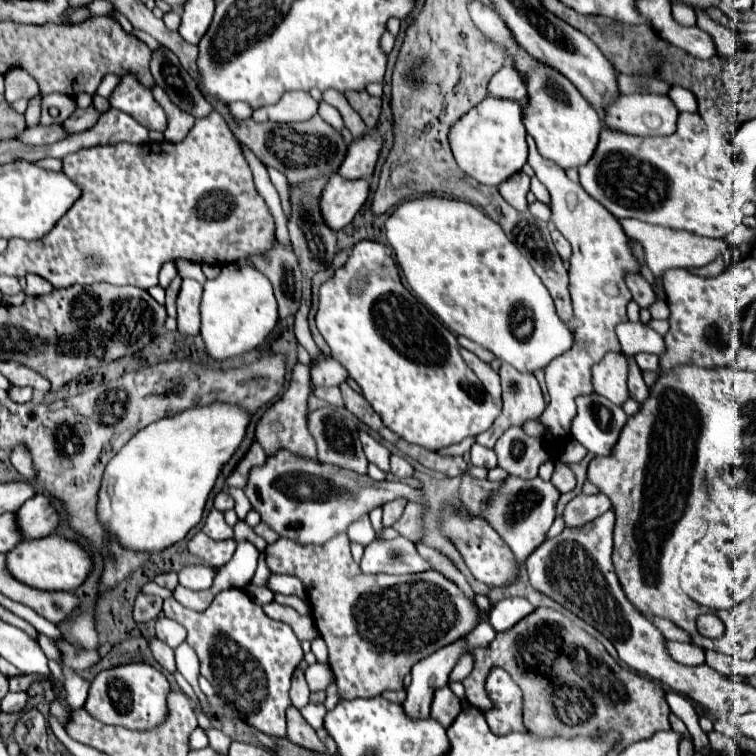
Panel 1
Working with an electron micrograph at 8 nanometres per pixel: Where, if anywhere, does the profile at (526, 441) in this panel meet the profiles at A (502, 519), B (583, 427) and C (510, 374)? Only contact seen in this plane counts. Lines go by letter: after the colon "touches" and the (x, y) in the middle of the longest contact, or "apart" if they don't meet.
A: touches (522, 477)
B: apart
C: touches (504, 431)

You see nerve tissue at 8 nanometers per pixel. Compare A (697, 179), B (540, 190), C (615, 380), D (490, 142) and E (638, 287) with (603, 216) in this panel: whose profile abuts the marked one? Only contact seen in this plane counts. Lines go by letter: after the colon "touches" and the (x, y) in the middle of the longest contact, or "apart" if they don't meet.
A: touches (597, 201)
B: touches (545, 187)
C: touches (596, 363)
D: touches (527, 147)
E: touches (625, 282)

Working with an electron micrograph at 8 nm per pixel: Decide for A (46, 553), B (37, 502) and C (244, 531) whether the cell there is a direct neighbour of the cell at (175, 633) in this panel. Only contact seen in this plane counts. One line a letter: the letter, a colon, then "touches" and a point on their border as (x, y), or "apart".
A: apart
B: apart
C: apart

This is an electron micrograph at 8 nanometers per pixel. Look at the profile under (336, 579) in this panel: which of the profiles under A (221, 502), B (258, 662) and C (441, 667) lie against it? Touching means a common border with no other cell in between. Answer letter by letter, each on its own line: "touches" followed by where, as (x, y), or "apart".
A: apart
B: apart
C: touches (435, 651)

